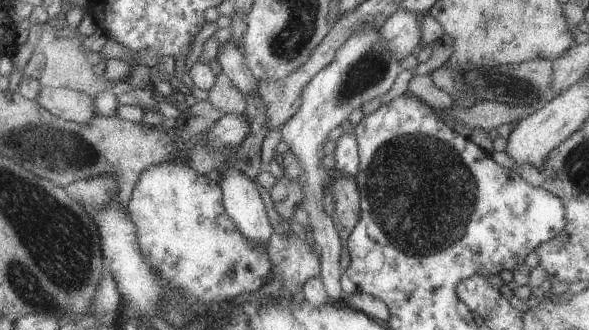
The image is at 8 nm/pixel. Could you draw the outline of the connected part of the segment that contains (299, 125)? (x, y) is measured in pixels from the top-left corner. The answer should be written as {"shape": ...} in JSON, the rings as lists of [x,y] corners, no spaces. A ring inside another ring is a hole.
{"shape":[[[380,28],[362,29],[347,39],[337,51],[334,61],[317,73],[310,84],[303,89],[302,105],[297,114],[280,128],[282,140],[298,156],[304,168],[298,178],[304,192],[302,206],[308,212],[313,226],[313,232],[309,237],[317,242],[321,252],[320,279],[323,281],[331,302],[342,303],[344,296],[340,281],[343,273],[340,263],[342,244],[332,217],[327,216],[324,212],[324,192],[333,175],[329,174],[322,165],[325,157],[323,146],[329,140],[328,134],[331,130],[347,122],[349,115],[365,102],[389,92],[395,78],[402,72],[399,61],[386,51],[386,43],[380,38],[379,31]],[[369,30],[375,30],[375,32]]]}

